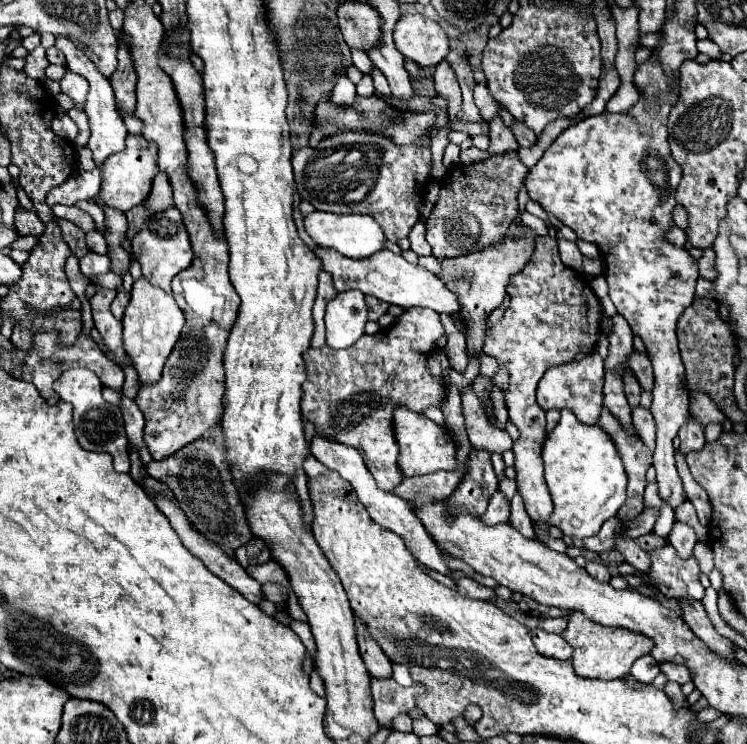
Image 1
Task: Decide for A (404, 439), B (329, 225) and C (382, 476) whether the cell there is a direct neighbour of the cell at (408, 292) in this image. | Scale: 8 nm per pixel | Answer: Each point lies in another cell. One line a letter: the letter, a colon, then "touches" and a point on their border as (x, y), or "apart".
A: apart
B: touches (348, 256)
C: touches (424, 307)

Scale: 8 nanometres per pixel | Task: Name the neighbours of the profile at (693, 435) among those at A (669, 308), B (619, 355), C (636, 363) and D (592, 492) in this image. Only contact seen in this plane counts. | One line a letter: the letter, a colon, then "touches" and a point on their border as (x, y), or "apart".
A: touches (683, 425)
B: apart
C: apart
D: apart

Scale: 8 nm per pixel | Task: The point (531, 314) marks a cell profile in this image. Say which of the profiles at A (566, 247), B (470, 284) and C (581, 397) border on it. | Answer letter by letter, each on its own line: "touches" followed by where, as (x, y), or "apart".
A: touches (562, 260)
B: touches (524, 264)
C: touches (547, 369)

